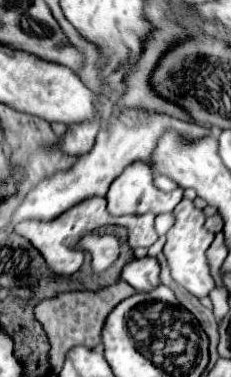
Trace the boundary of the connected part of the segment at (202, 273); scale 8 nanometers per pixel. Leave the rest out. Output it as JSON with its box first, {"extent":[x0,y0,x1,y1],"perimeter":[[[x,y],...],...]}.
{"extent":[163,200,215,298],"perimeter":[[[181,200],[177,204],[177,208],[173,210],[173,216],[175,216],[175,224],[169,228],[167,242],[163,246],[163,254],[167,258],[169,272],[171,272],[173,280],[177,284],[181,284],[187,292],[191,292],[197,298],[203,298],[215,288],[215,282],[209,274],[207,258],[205,258],[205,252],[211,246],[215,236],[205,230],[205,226],[203,226],[205,224],[205,214],[199,208],[195,208],[191,200]]]}

